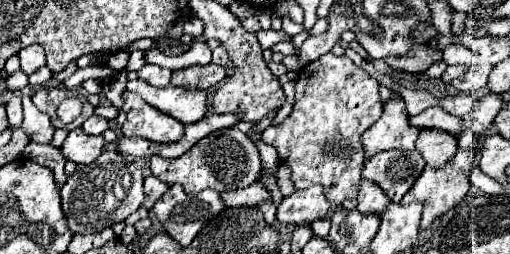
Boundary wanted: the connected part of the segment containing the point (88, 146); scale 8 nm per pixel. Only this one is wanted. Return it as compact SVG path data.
M75 127L69 131L67 139L61 145L61 151L65 155L67 161L73 163L93 163L103 149L105 141L103 137L91 137L85 135L85 131L81 127Z

